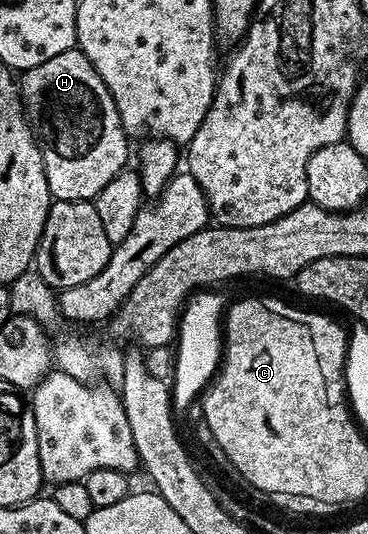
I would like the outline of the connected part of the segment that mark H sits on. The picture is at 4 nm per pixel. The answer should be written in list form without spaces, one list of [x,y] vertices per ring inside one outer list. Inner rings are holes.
[[[71,49],[64,53],[56,53],[56,57],[48,57],[44,65],[36,65],[21,72],[20,98],[26,118],[30,120],[30,128],[34,130],[34,138],[38,140],[51,200],[93,201],[100,189],[104,189],[104,185],[108,185],[108,181],[112,181],[112,177],[116,177],[127,166],[128,136],[122,128],[116,101],[112,101],[108,85],[100,81],[100,73],[92,69],[92,61],[88,61],[88,57],[84,57],[82,51]]]

